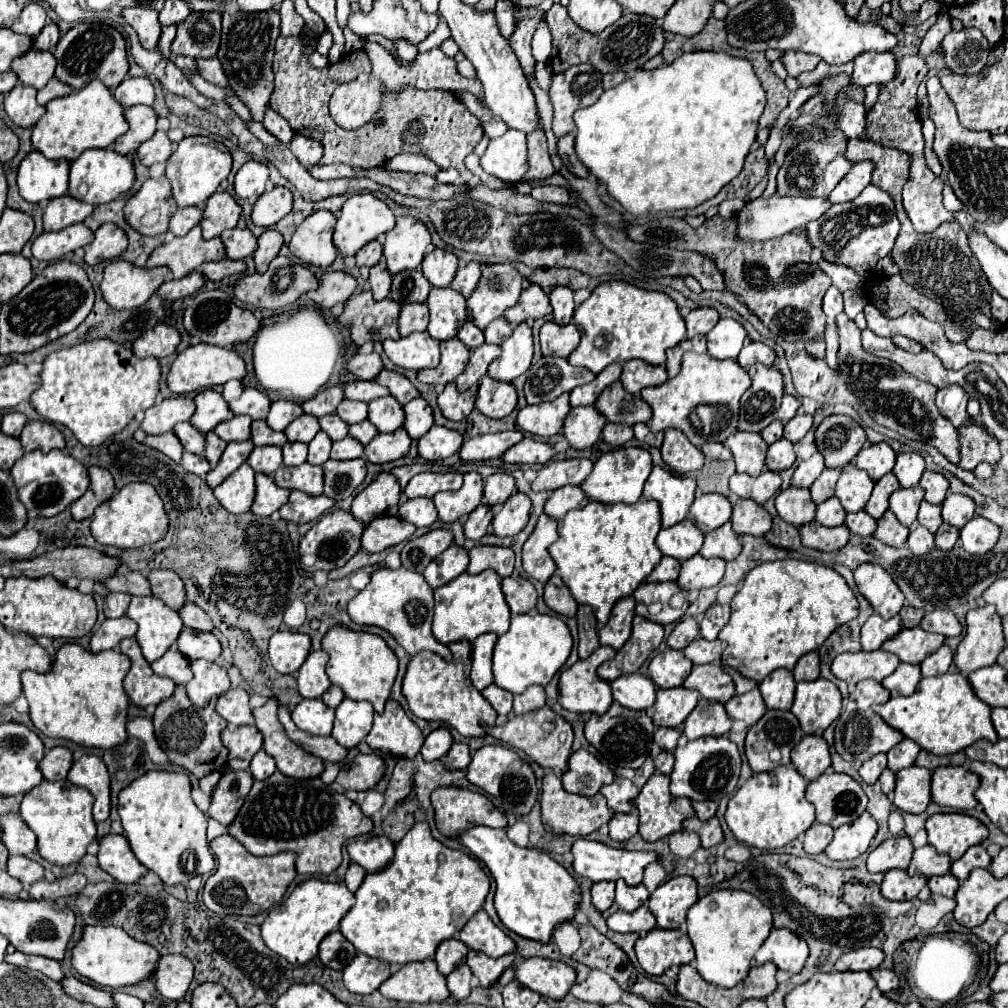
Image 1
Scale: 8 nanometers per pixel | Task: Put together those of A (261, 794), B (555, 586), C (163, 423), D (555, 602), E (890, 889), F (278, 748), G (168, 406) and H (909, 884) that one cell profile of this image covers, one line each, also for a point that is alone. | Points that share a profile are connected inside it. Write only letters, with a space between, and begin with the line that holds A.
A
B D
C G
E H
F

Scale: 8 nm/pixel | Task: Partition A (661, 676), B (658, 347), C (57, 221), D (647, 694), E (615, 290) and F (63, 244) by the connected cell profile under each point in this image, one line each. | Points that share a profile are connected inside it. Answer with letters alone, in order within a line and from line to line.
A
B E
C
D
F

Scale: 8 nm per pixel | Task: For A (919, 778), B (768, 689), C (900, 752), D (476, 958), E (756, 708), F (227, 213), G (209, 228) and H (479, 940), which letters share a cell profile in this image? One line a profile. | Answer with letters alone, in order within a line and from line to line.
A
B
C
D
E
F G
H

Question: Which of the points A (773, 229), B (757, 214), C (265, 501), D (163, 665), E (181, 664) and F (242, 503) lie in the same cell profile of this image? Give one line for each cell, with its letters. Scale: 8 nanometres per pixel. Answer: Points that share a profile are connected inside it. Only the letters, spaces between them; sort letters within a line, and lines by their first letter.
A B
C
D E
F

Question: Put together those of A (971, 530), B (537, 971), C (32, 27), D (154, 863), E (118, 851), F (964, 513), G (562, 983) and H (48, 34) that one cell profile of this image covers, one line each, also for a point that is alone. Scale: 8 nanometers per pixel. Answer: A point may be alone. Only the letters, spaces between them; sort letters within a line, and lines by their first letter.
A
B G
C
D
E
F
H

